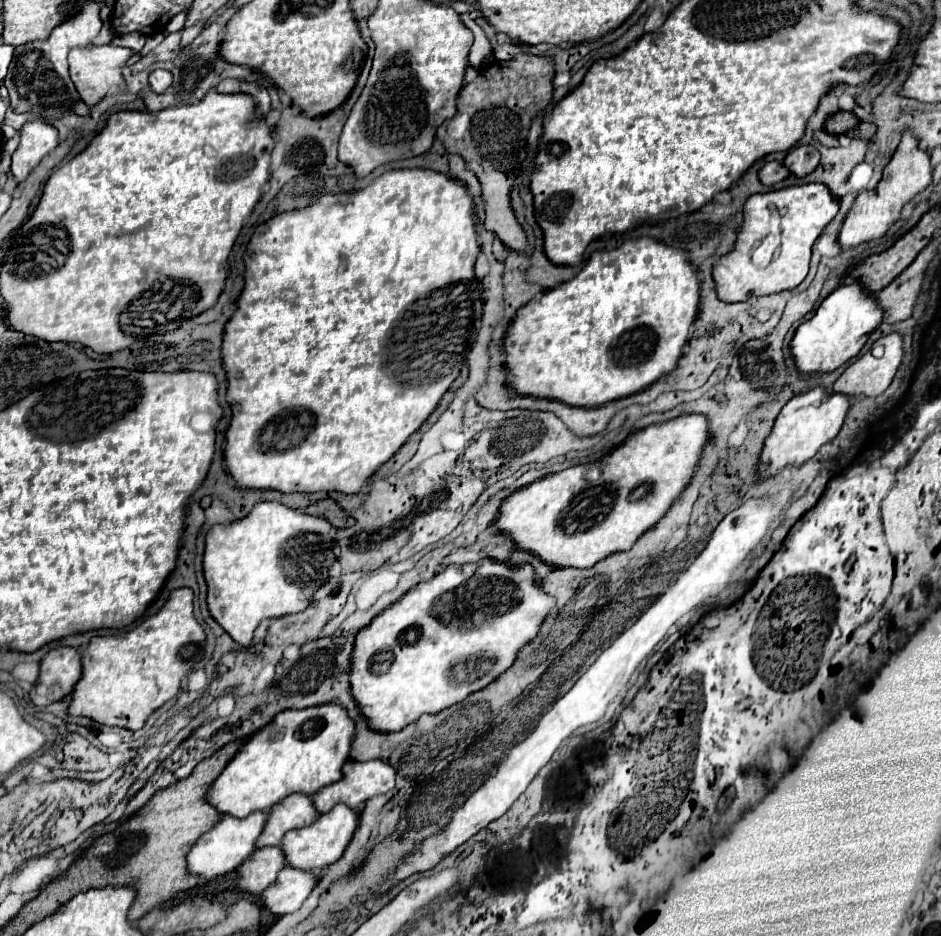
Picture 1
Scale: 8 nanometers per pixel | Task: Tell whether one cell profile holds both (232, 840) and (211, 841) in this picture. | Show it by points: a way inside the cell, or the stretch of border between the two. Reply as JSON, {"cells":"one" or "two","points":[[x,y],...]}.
{"cells":"one","points":[[220,845]]}

